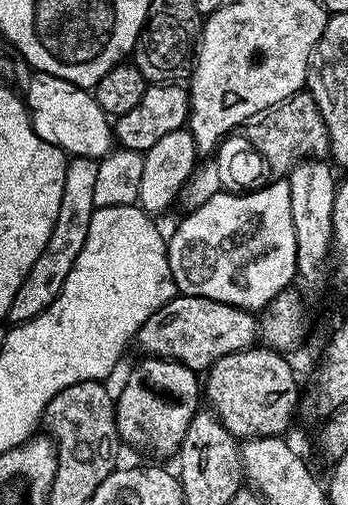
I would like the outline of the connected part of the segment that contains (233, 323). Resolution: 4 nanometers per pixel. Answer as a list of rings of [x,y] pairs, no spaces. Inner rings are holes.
[[[180,294],[158,308],[142,324],[134,339],[145,355],[172,358],[197,372],[206,372],[230,352],[251,350],[258,342],[258,318],[253,311],[218,300]]]

